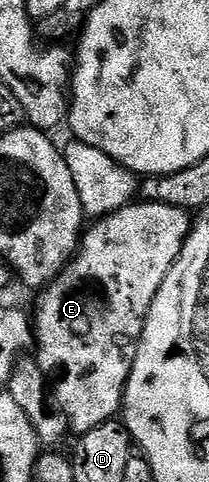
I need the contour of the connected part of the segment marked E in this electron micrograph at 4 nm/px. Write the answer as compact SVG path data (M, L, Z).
M138 200L114 214L97 219L91 226L94 227L83 233L80 249L69 265L41 291L38 311L32 314L32 342L36 350L38 346L36 365L48 379L53 401L62 411L69 429L73 433L75 430L78 436L119 417L150 310L170 277L171 268L182 254L182 245L192 229L192 218L182 207L164 200Z

